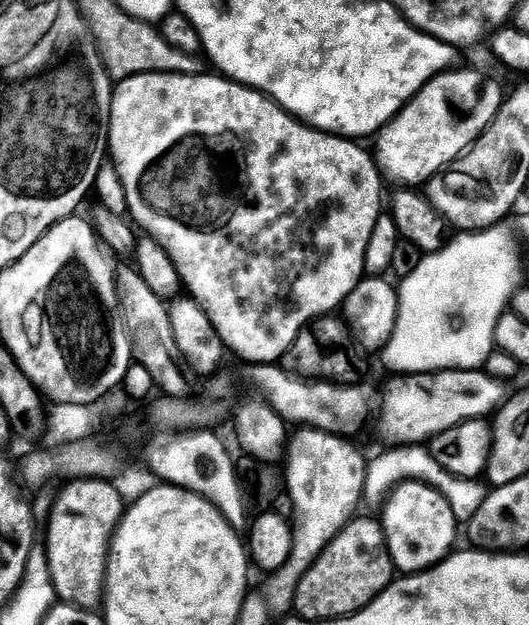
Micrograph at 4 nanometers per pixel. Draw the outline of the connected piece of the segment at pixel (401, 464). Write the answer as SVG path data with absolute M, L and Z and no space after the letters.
M407 445L387 450L385 453L387 455L380 456L375 463L373 460L366 472L366 485L371 492L374 490L376 494L386 497L407 481L426 483L446 498L448 505L452 505L452 513L462 525L469 524L470 519L476 517L480 505L484 505L488 494L487 484L482 484L478 479L461 479L448 473L448 469L444 469L444 465L440 465L440 461L436 461L434 454L425 446Z

